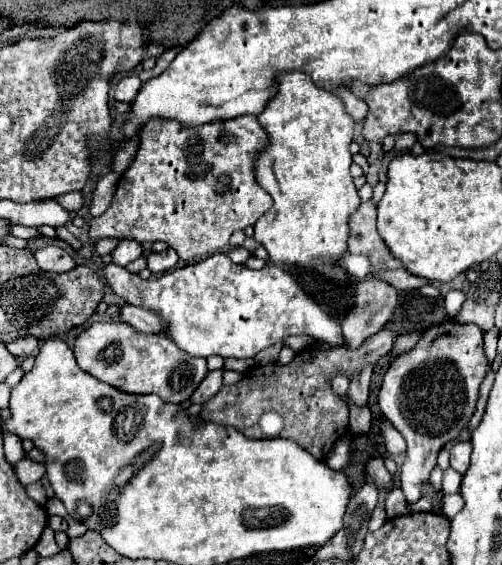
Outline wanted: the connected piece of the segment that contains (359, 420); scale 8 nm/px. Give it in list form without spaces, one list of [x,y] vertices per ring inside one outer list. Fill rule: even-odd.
[[[344,396],[344,400],[346,400],[348,410],[350,410],[350,430],[354,434],[368,432],[370,430],[370,422],[372,422],[372,414],[370,414],[368,404],[366,406],[358,406],[358,404],[352,402],[350,396]]]

